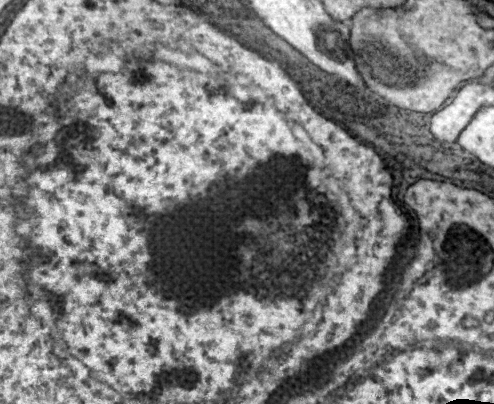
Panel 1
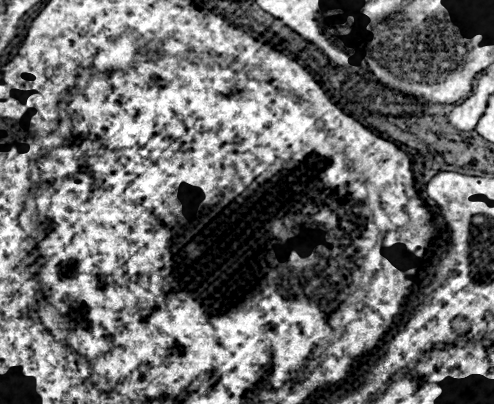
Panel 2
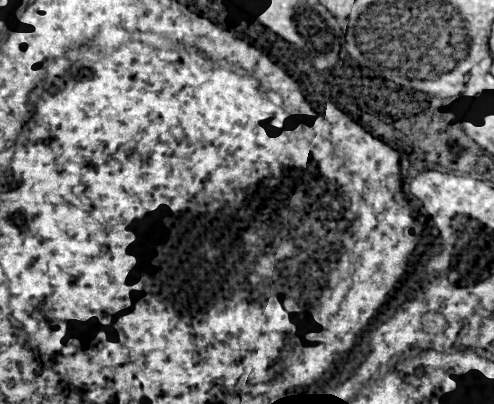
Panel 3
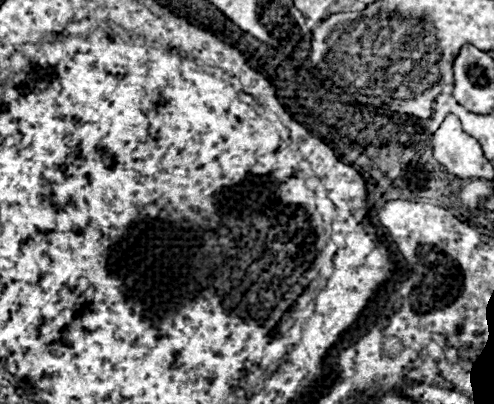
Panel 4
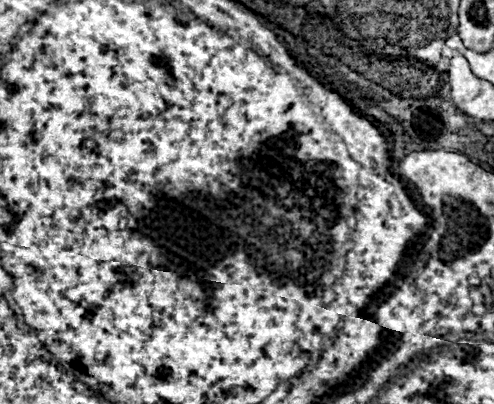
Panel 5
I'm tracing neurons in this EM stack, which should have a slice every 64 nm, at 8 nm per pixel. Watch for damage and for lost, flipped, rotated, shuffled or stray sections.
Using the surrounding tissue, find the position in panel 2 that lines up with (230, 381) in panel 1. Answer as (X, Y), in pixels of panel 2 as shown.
(260, 383)

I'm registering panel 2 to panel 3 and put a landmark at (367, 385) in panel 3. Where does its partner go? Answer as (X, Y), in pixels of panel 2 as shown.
(394, 389)

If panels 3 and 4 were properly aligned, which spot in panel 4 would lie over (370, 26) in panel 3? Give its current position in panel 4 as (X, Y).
(336, 51)

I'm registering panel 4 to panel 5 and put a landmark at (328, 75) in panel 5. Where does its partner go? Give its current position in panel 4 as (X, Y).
(318, 118)

